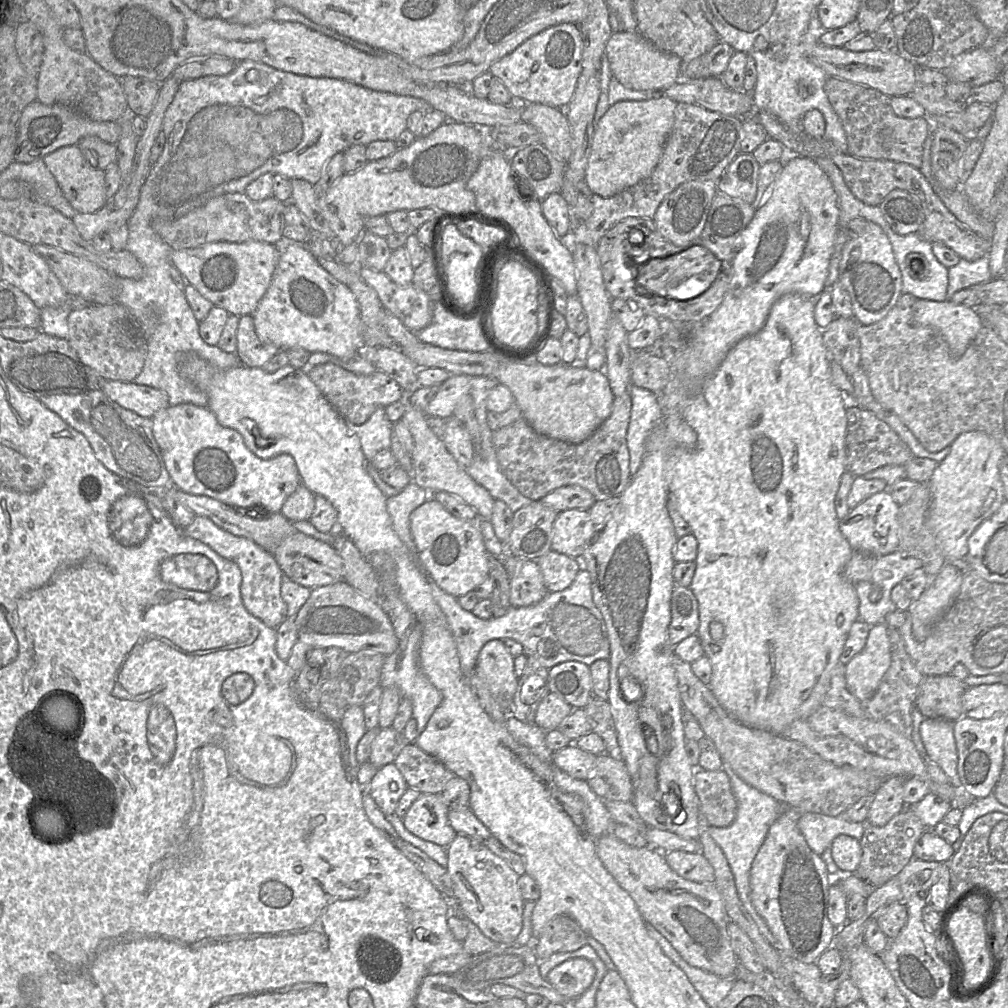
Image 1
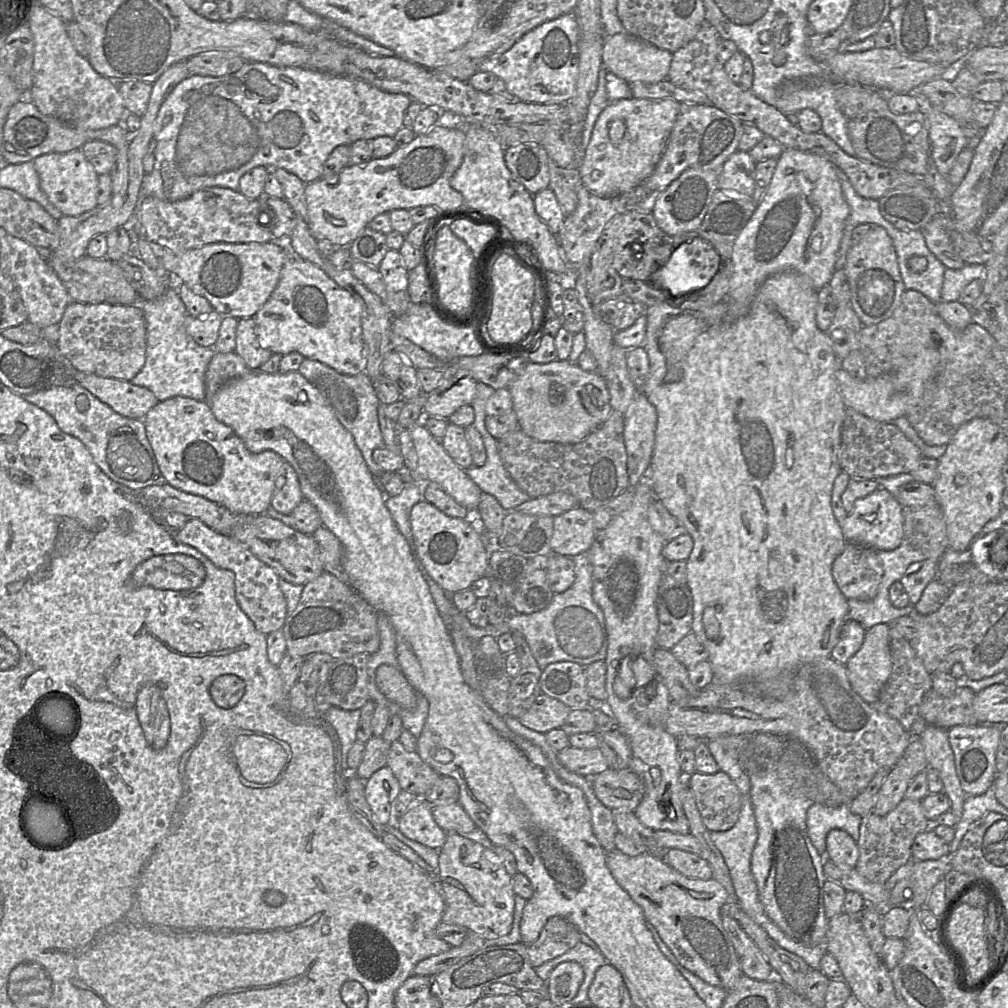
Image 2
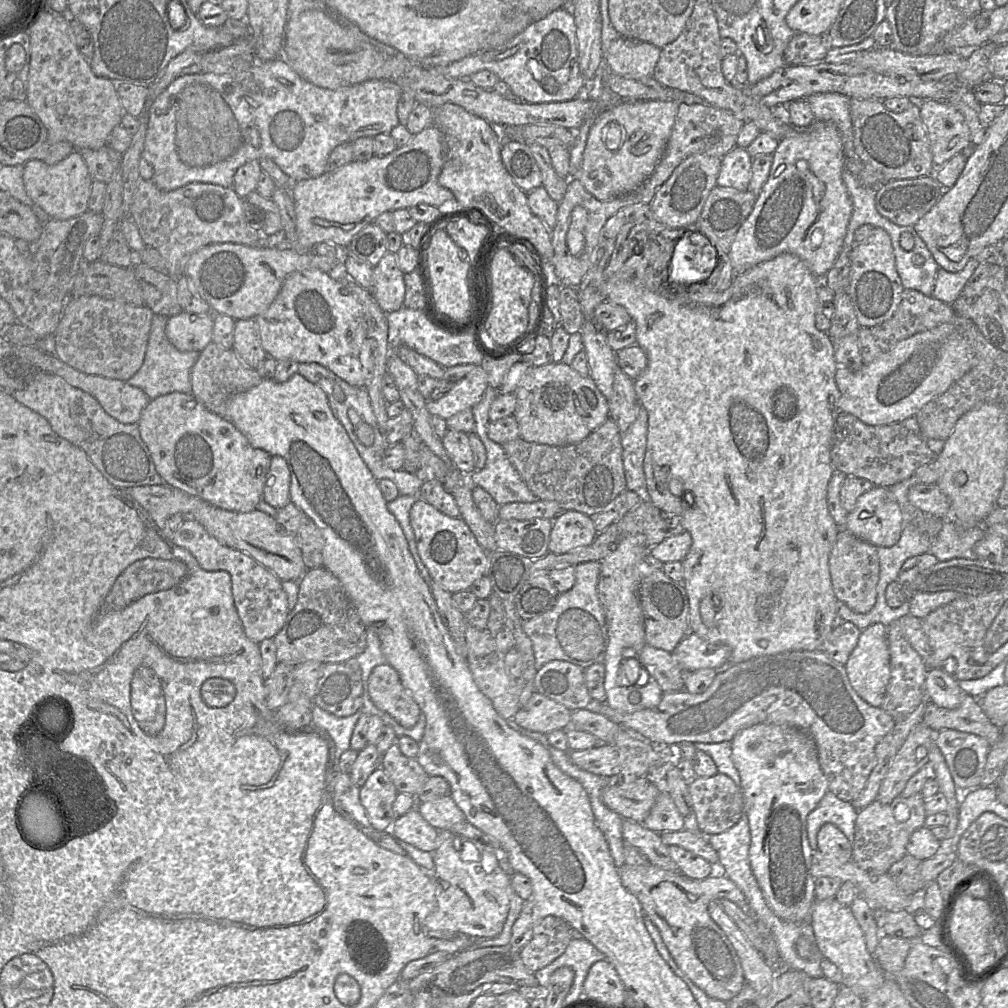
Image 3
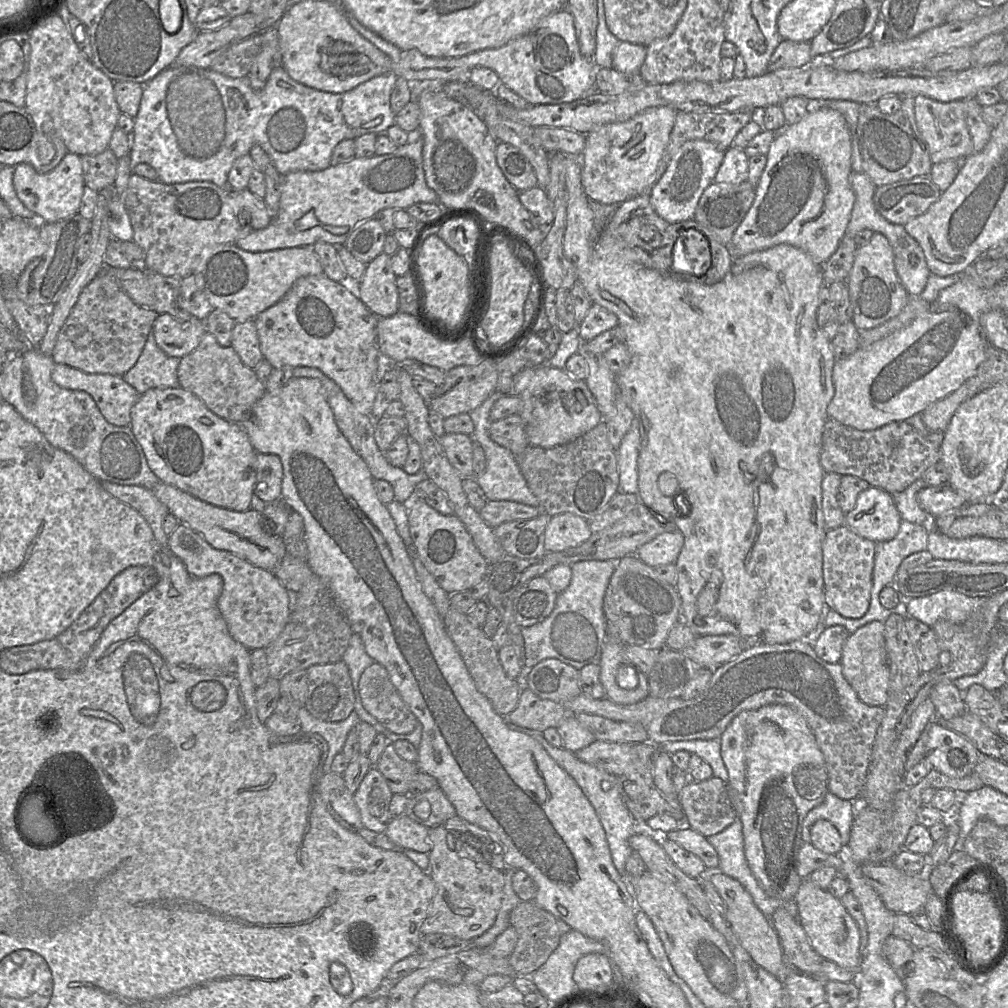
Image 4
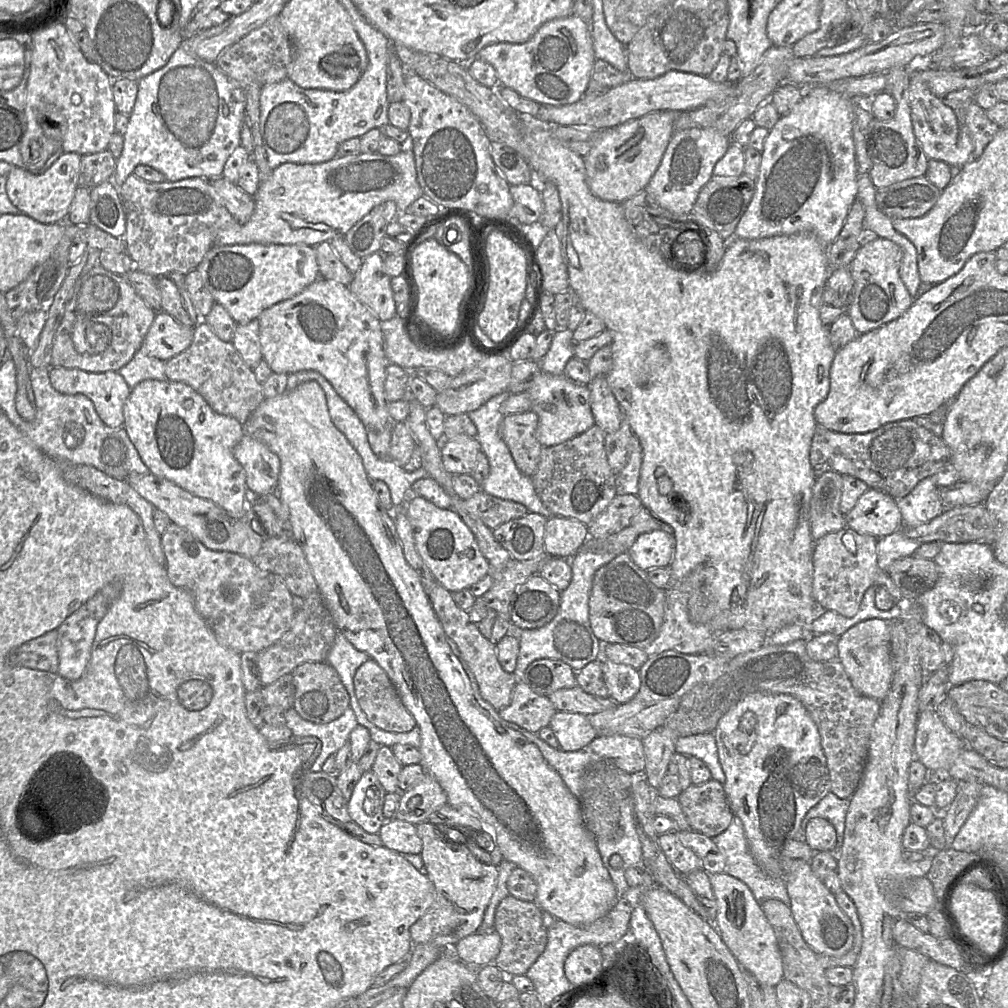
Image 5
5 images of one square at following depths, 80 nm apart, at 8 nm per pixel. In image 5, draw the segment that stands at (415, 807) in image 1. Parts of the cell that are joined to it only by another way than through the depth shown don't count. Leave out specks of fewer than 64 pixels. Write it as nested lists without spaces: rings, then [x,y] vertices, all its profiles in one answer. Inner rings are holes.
[[[397,818],[384,823],[379,830],[383,845],[399,853],[419,854],[423,843],[418,835],[416,825]]]

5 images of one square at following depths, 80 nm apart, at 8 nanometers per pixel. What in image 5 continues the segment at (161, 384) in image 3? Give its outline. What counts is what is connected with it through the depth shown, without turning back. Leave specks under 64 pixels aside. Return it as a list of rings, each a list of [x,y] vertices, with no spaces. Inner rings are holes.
[[[139,350],[118,373],[123,377],[128,386],[133,388],[144,380],[166,379],[165,361],[149,356],[145,350]]]

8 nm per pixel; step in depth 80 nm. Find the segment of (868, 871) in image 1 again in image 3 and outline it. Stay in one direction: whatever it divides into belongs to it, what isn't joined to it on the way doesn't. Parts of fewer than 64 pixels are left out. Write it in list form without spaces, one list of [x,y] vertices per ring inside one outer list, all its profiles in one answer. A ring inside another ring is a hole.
[[[921,793],[904,797],[900,794],[891,803],[883,804],[877,799],[859,810],[855,822],[852,860],[871,873],[888,873],[890,867],[906,854],[906,846],[912,833],[924,825],[926,811]]]

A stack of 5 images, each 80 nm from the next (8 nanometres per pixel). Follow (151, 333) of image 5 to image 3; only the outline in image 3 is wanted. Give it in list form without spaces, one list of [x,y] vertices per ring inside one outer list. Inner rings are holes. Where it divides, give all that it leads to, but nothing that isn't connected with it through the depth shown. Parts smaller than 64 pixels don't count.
[[[182,312],[168,317],[165,330],[167,338],[180,351],[201,352],[213,341],[213,314]]]

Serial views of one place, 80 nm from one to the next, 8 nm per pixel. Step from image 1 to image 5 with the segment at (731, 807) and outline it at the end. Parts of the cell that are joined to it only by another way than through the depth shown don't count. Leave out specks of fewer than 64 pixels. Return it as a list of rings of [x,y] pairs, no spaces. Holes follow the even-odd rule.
[[[714,779],[700,785],[691,784],[677,799],[691,830],[710,838],[725,831],[734,816],[726,798],[724,784]]]

